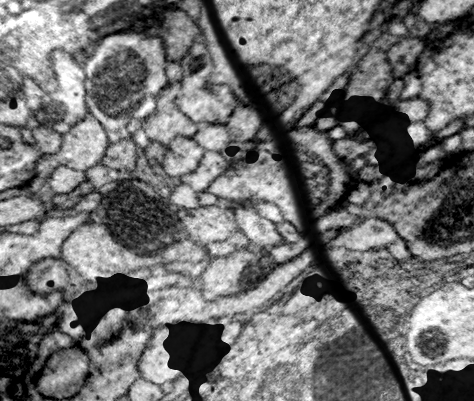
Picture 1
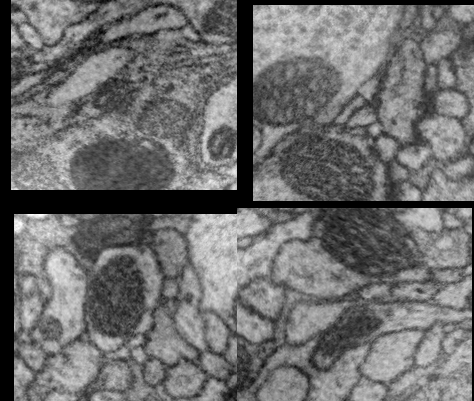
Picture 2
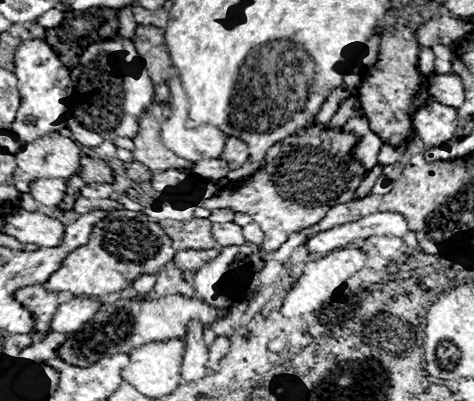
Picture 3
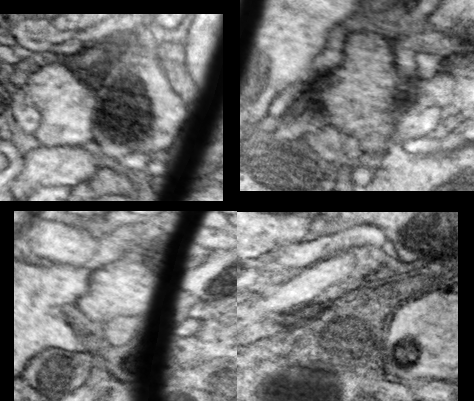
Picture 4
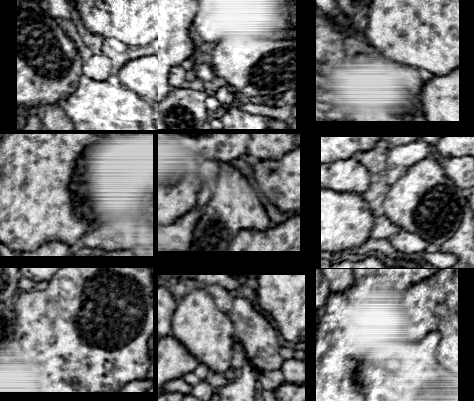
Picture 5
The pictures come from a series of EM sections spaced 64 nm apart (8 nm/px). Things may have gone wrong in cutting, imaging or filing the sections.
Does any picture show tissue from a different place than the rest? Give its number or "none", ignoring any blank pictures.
5

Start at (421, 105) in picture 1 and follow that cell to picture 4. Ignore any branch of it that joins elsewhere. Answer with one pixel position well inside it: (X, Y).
(441, 86)

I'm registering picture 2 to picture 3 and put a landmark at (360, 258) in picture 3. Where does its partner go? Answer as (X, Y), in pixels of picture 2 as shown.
(139, 50)

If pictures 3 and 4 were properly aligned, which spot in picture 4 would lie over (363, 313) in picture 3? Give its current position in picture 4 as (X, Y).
(331, 315)

